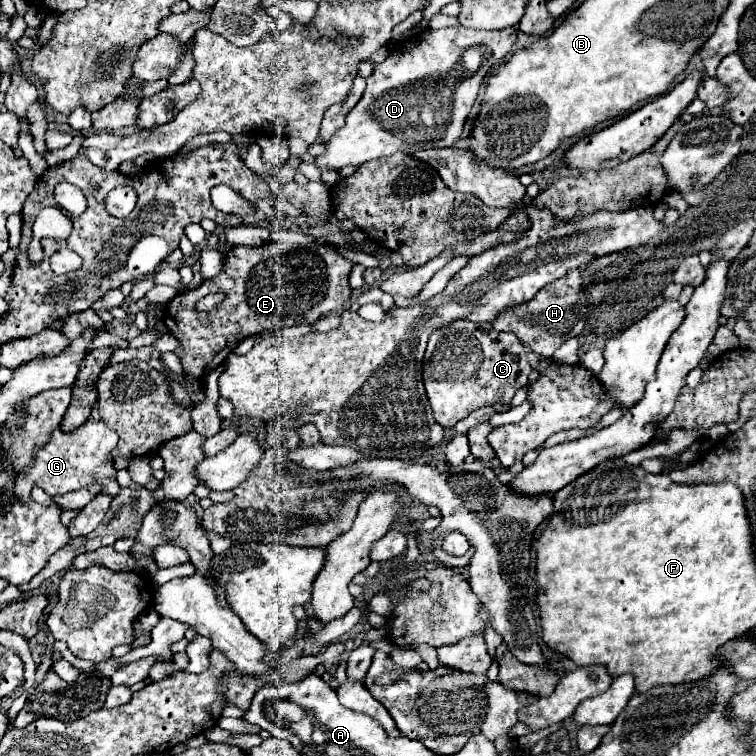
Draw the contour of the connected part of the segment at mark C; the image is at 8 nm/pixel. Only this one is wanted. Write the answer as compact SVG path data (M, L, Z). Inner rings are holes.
M468 320L452 322L436 330L424 356L424 388L434 412L434 418L444 428L454 428L456 422L482 406L510 404L516 390L528 384L530 362L526 346L510 332L496 332L488 322L474 324Z

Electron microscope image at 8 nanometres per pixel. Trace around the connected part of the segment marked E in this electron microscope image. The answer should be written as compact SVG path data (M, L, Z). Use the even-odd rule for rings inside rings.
M268 242L258 248L234 246L218 276L204 280L202 286L182 292L168 302L164 312L164 324L180 340L180 350L176 352L188 376L198 380L204 378L212 368L220 366L230 352L248 336L260 334L264 330L280 330L296 324L314 324L332 310L340 310L352 290L348 286L348 276L354 262L344 258L334 246L312 242L300 246L292 252L292 246ZM224 292L226 298L218 312L212 314L210 324L202 322L194 306L204 294Z

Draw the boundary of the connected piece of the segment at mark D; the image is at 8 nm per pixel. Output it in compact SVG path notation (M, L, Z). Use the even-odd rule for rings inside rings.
M464 26L424 30L418 40L406 42L394 50L384 62L374 66L374 72L366 78L368 86L360 102L348 112L346 124L336 130L336 134L326 142L326 152L314 158L318 170L332 170L342 166L360 166L368 160L390 156L394 152L414 152L426 148L446 148L454 146L464 128L466 116L472 110L476 94L480 90L482 78L512 50L516 42L516 30L468 30Z

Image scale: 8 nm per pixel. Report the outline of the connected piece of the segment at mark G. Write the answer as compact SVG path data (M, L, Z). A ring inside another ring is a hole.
M88 420L80 428L72 432L64 432L60 426L50 434L50 440L36 448L34 452L34 464L20 472L16 478L16 498L24 504L32 502L30 494L32 488L38 486L42 488L48 496L60 496L68 494L80 488L90 488L90 486L100 486L102 496L116 496L120 492L120 484L116 482L116 466L114 466L114 456L112 450L118 444L118 434L108 428L102 420Z

